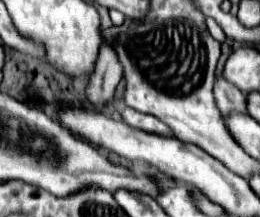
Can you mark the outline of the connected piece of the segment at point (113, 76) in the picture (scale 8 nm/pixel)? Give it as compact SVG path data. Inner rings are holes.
M104 42L100 48L100 56L98 56L94 74L88 78L86 94L88 94L90 102L104 104L108 100L112 100L120 78L122 78L122 74L120 74L120 60L116 58L116 50L112 50L112 46L108 46L108 42Z

